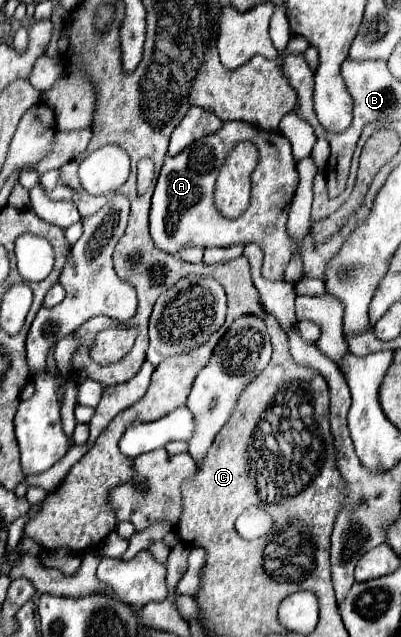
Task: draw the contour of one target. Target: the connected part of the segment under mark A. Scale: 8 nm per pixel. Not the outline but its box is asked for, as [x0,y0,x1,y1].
[150,122,372,280]

